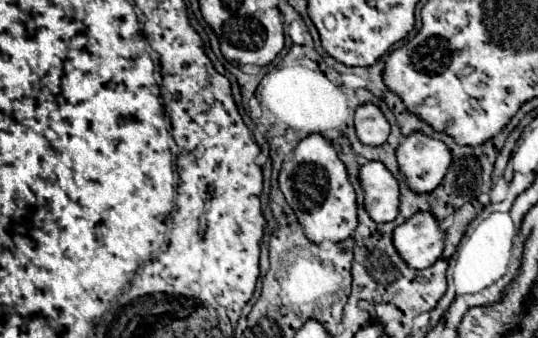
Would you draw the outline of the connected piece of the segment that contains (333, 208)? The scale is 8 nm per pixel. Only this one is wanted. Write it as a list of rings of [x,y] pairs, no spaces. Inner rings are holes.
[[[312,133],[298,143],[294,151],[294,159],[282,165],[278,183],[280,183],[280,191],[284,193],[288,205],[294,209],[310,241],[320,243],[328,239],[338,243],[354,235],[354,229],[358,225],[356,191],[350,183],[346,165],[338,157],[336,147],[324,135]]]

